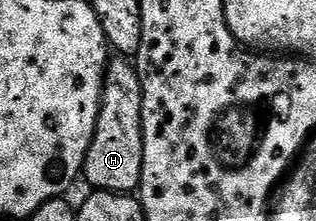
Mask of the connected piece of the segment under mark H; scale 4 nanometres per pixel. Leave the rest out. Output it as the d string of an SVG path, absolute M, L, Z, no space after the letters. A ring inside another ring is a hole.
M127 60L108 61L103 79L103 102L99 106L97 128L85 156L82 177L96 191L131 194L138 191L143 163L143 89L139 74Z

